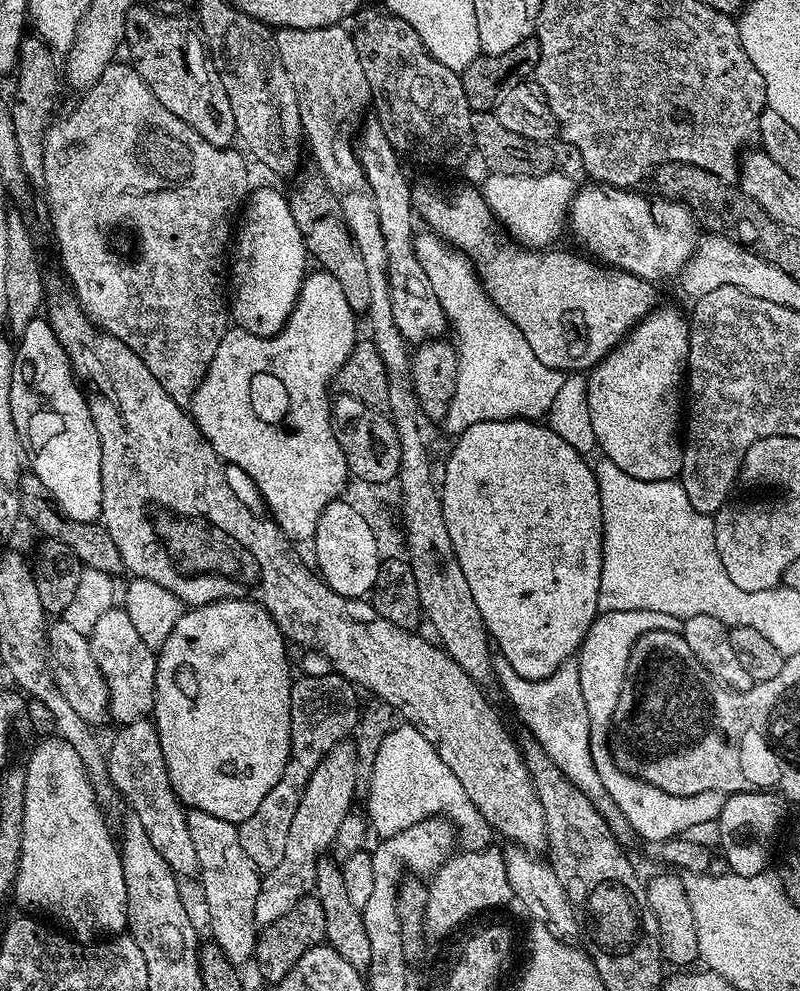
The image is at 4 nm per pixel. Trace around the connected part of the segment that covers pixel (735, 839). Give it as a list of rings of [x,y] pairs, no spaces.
[[[775,791],[766,792],[733,792],[727,797],[720,811],[720,840],[719,850],[724,851],[724,860],[729,869],[743,876],[757,876],[759,872],[765,871],[769,867],[768,859],[772,856],[772,839],[776,836],[776,831],[780,828],[780,823],[784,820],[784,804]]]

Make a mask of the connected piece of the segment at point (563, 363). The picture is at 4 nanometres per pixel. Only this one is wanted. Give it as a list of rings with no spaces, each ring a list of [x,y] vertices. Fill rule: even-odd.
[[[420,184],[417,188],[415,185],[410,193],[415,215],[424,219],[423,223],[431,228],[435,236],[471,261],[492,305],[506,314],[506,318],[510,318],[510,322],[514,322],[518,330],[522,330],[531,349],[546,366],[554,367],[565,374],[580,374],[595,368],[604,359],[604,355],[612,351],[657,303],[656,292],[652,289],[655,288],[653,281],[639,280],[634,274],[605,266],[587,255],[584,257],[575,256],[572,252],[559,252],[552,248],[556,246],[541,250],[536,246],[511,248],[504,244],[499,248],[496,245],[498,221],[484,201],[483,191],[479,187],[443,192],[432,184]]]

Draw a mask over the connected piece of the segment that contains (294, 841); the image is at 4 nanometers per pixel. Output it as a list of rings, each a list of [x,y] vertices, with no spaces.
[[[351,743],[336,744],[318,762],[298,810],[294,810],[294,822],[290,822],[290,839],[286,841],[286,854],[274,870],[263,873],[260,881],[258,902],[254,906],[257,925],[263,926],[282,918],[303,896],[309,895],[316,886],[316,864],[335,845],[342,820],[353,811],[352,796],[356,791],[356,749]]]

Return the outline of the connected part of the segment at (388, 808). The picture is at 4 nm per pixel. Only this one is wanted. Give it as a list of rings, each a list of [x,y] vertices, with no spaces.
[[[407,722],[401,725],[401,728],[400,725],[393,727],[392,731],[386,734],[382,746],[378,746],[378,758],[374,758],[374,774],[370,778],[366,793],[368,799],[366,816],[370,821],[371,831],[373,833],[376,831],[377,837],[387,838],[423,820],[443,818],[458,829],[458,844],[461,849],[478,852],[489,847],[493,843],[494,829],[486,822],[478,806],[470,800],[466,790],[462,790],[462,782],[454,778],[450,766],[442,762],[436,747],[417,728],[413,728]]]

